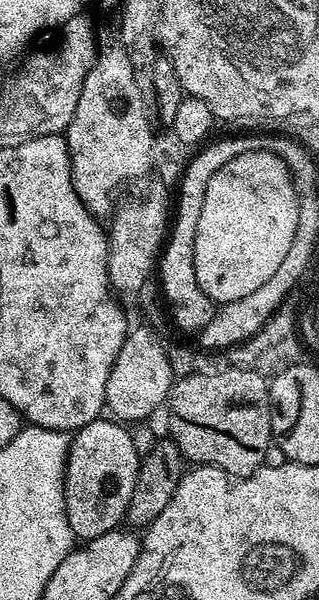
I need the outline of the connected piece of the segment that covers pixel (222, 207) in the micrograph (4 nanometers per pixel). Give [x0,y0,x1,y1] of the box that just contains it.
[194,147,299,302]

